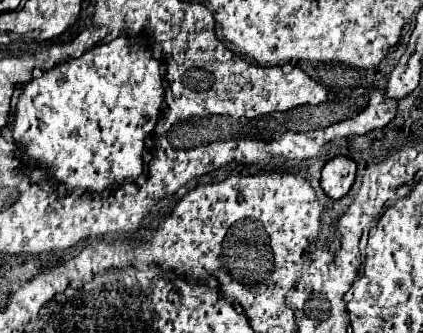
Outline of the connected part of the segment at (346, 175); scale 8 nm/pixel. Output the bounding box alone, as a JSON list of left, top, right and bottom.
[321,155,355,199]

